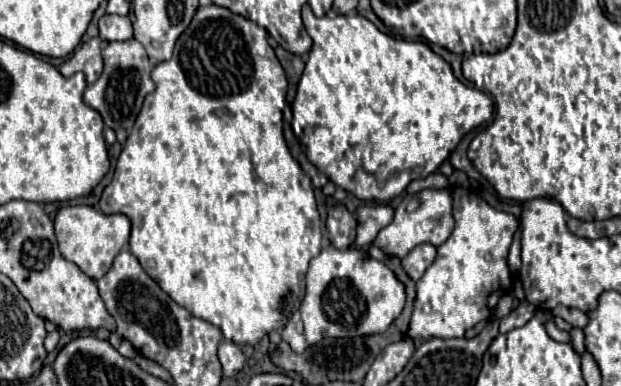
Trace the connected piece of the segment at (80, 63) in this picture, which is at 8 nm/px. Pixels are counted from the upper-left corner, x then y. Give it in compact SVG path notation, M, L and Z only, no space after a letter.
M92 37L90 41L76 47L72 57L68 57L62 63L60 73L64 77L70 77L70 75L82 71L86 75L88 85L92 85L102 73L102 47L100 47L100 43L102 43L100 37Z

